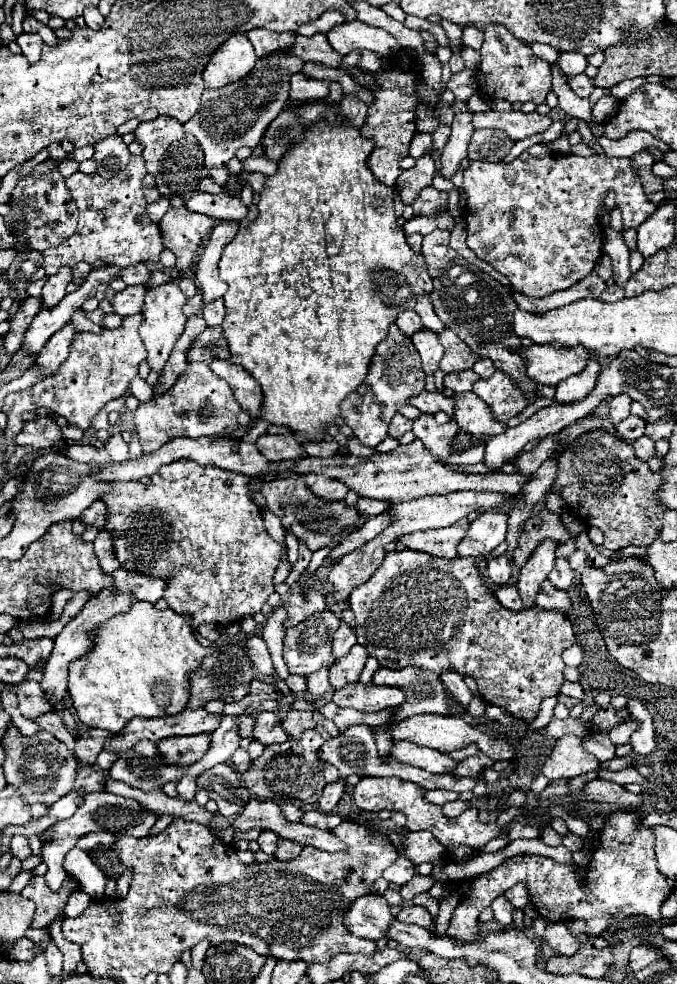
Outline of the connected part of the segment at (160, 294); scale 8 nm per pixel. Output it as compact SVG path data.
M169 282L169 284L161 284L161 286L155 286L155 288L149 288L147 294L145 294L145 308L143 308L143 316L145 316L145 322L141 324L139 328L139 334L147 346L147 352L149 352L149 366L151 370L155 372L161 372L177 338L183 334L185 330L185 314L183 314L183 306L187 302L187 296L179 290L179 286L175 282Z

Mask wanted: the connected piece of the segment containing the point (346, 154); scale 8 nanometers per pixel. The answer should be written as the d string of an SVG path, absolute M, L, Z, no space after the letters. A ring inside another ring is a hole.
M319 122L319 126L311 126L307 130L307 138L279 162L279 170L275 176L267 176L265 186L261 190L261 200L257 204L259 216L249 222L245 228L237 232L237 236L225 246L223 258L219 262L219 274L221 278L229 284L229 290L225 292L225 308L227 316L223 322L223 336L229 342L231 358L229 362L241 364L249 374L261 384L263 388L263 412L261 418L275 424L275 426L289 426L295 434L301 434L303 438L317 440L325 436L325 426L333 424L333 418L339 416L339 404L347 394L357 390L357 386L365 380L371 354L375 352L375 346L387 336L389 324L395 322L399 310L413 308L415 298L419 294L429 294L433 290L433 280L427 272L427 266L423 262L421 254L415 254L407 242L403 230L397 226L395 210L393 210L393 200L395 192L393 188L377 182L373 178L373 172L367 166L369 154L373 152L373 140L365 140L359 134L359 128L355 128L351 122L341 122L339 126L331 126L329 122Z

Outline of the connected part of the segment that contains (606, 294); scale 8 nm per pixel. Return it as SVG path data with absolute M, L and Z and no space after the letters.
M617 284L611 286L611 288L605 288L599 296L599 300L603 300L603 302L615 302L615 300L621 300L621 298L623 298L623 288L617 286Z

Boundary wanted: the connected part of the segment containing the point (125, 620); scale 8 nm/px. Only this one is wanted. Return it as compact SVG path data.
M135 600L125 614L117 614L99 628L91 632L93 648L83 658L77 658L69 666L67 690L73 700L73 708L79 720L89 728L103 728L117 734L133 716L157 718L183 712L189 698L189 680L187 674L197 670L201 660L215 652L215 648L203 648L191 628L191 618L175 614L173 610L157 610L149 602Z

